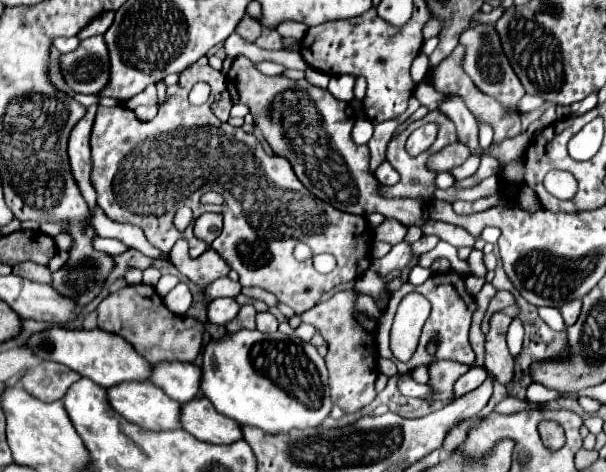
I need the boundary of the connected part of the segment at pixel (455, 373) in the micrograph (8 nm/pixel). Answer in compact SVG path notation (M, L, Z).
M436 359L428 365L428 375L430 381L428 385L432 387L432 393L426 395L424 399L430 401L452 401L456 399L454 395L454 383L460 375L464 375L470 367L468 365L460 365L454 361L444 361L444 359Z

